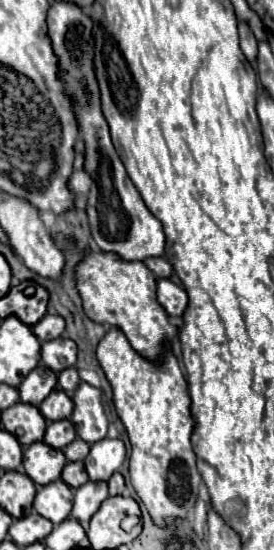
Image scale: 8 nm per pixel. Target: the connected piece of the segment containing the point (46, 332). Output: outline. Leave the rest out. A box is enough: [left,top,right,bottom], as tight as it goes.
[31,315,65,341]

